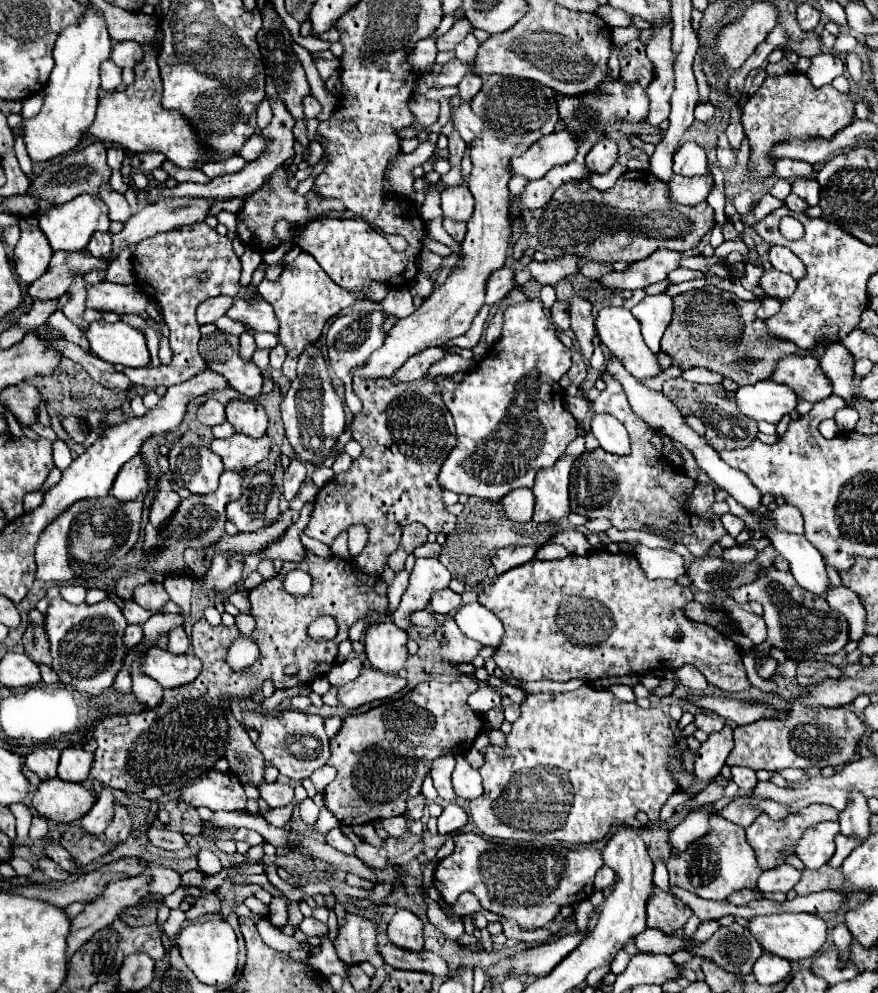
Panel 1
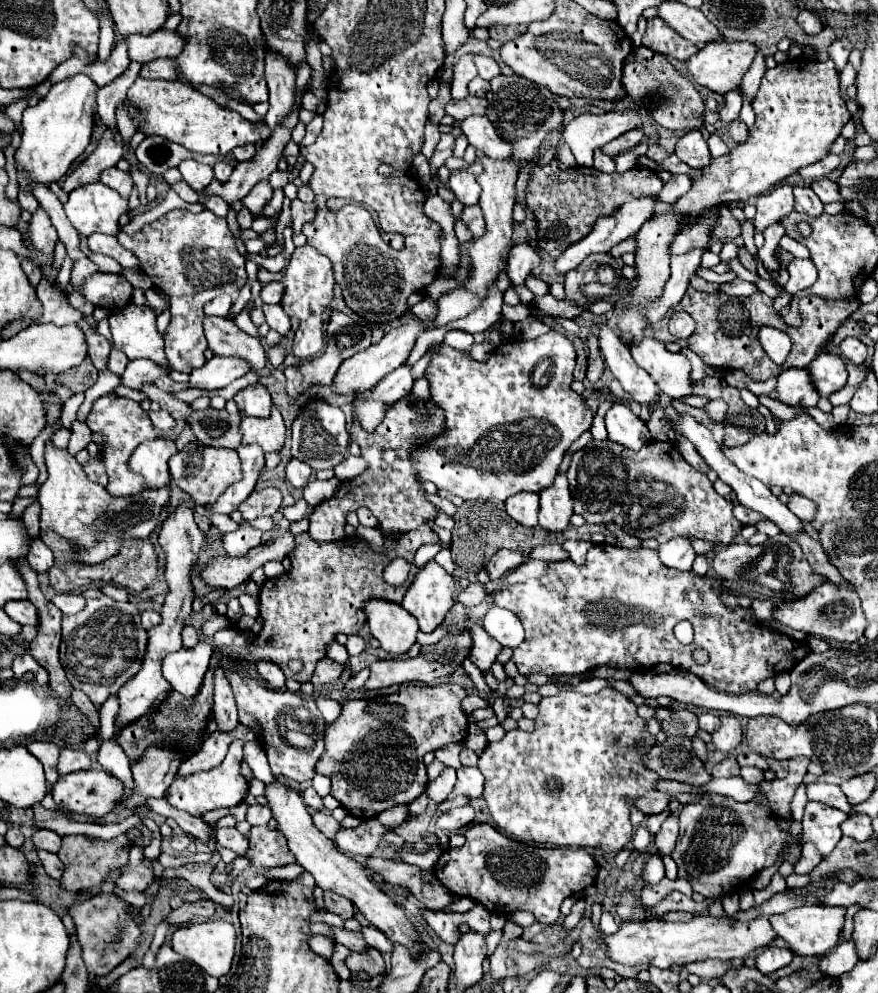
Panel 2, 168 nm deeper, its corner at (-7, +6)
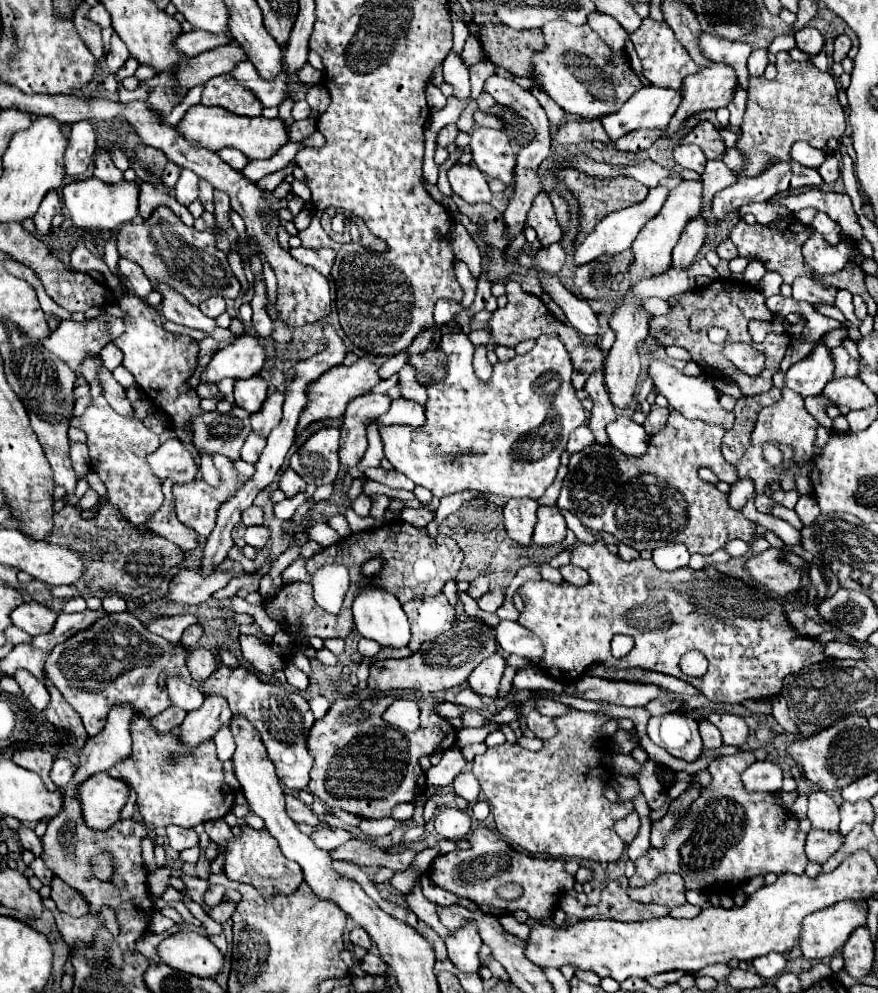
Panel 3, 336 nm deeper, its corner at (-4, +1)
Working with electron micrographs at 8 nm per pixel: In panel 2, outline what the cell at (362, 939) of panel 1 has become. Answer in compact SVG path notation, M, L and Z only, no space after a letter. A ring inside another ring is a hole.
M368 946L362 952L350 952L350 956L346 958L346 966L352 972L364 970L370 976L376 976L384 972L384 962L378 962L378 958L382 958L382 954L378 950L372 950L372 946Z

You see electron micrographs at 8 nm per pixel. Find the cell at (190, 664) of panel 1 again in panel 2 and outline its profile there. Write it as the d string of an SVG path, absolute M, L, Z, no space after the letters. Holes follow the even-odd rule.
M198 642L194 648L170 652L162 662L162 674L176 692L192 698L194 694L198 694L204 672L210 666L212 652L214 650L208 642Z

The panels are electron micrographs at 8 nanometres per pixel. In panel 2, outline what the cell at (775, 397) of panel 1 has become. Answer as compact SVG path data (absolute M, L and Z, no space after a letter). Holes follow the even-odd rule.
M790 368L778 376L774 390L778 394L778 400L788 406L816 406L820 396L816 394L814 386L810 386L810 384L812 382L810 382L806 370Z

